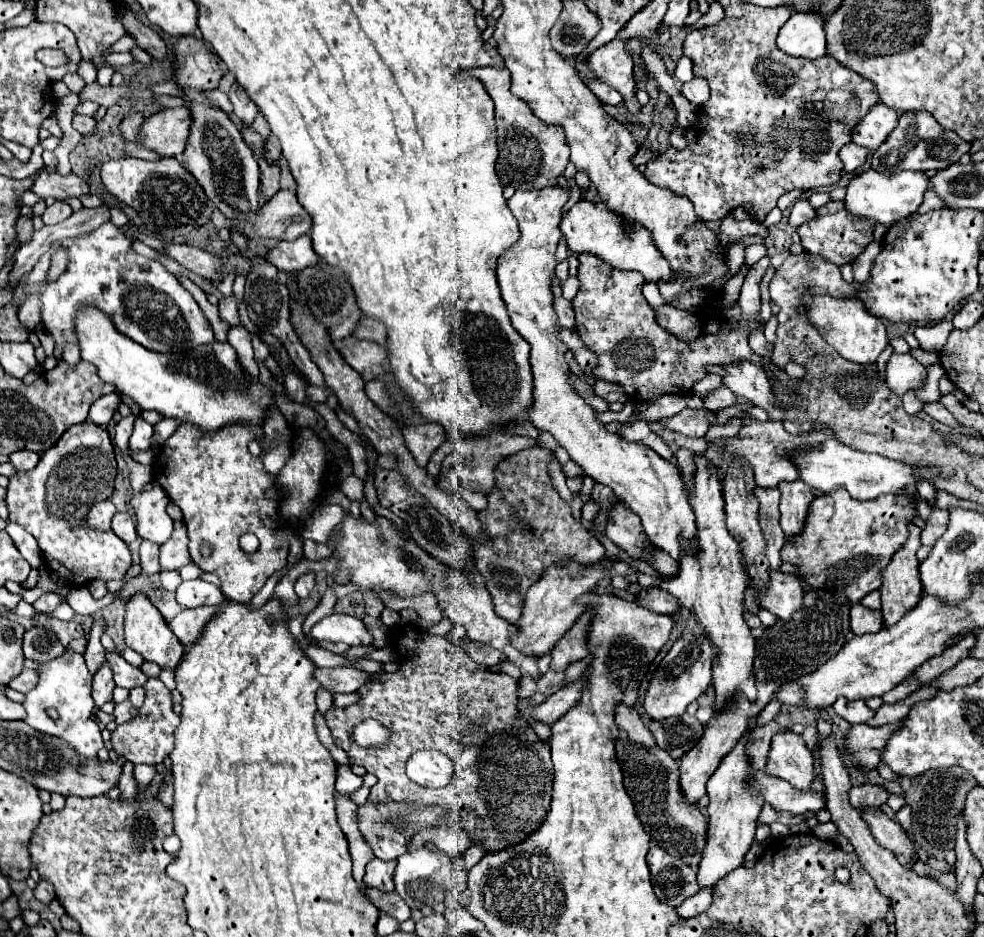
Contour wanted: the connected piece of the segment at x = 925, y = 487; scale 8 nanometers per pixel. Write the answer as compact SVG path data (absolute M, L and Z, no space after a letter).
M918 484L918 490L920 490L920 498L930 506L930 508L934 508L934 504L936 504L936 488L934 486L930 486L930 484Z

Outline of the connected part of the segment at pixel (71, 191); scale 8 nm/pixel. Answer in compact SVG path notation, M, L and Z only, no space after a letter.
M58 172L42 174L32 186L32 192L40 198L54 198L54 200L66 200L66 198L80 198L88 194L88 184L80 180L76 174L70 174L62 178Z

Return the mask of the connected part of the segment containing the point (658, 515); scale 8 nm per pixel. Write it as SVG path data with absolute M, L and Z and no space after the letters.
M540 188L540 190L516 190L508 200L512 214L518 220L520 238L510 250L502 252L498 258L498 284L502 298L508 306L508 316L512 326L522 334L522 338L532 346L532 378L534 378L534 398L530 406L530 420L538 430L550 432L556 442L568 450L570 458L582 466L582 470L596 482L610 486L622 504L640 516L644 532L654 542L656 548L668 552L674 560L680 560L682 548L678 544L678 532L684 534L688 542L694 538L694 512L688 504L688 494L676 464L662 460L654 450L644 444L634 444L622 440L618 434L604 430L594 416L590 404L586 404L574 388L568 384L568 364L564 352L568 350L564 342L558 340L558 316L552 308L550 282L554 276L556 260L554 252L562 238L558 228L562 218L562 206L568 202L570 194L560 188Z

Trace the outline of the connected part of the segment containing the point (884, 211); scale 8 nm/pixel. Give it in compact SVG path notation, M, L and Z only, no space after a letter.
M870 168L850 180L844 202L852 214L872 218L880 224L890 226L890 224L914 214L918 210L918 206L922 204L924 192L928 188L930 188L930 180L926 178L924 172L900 172L894 176L884 176Z

